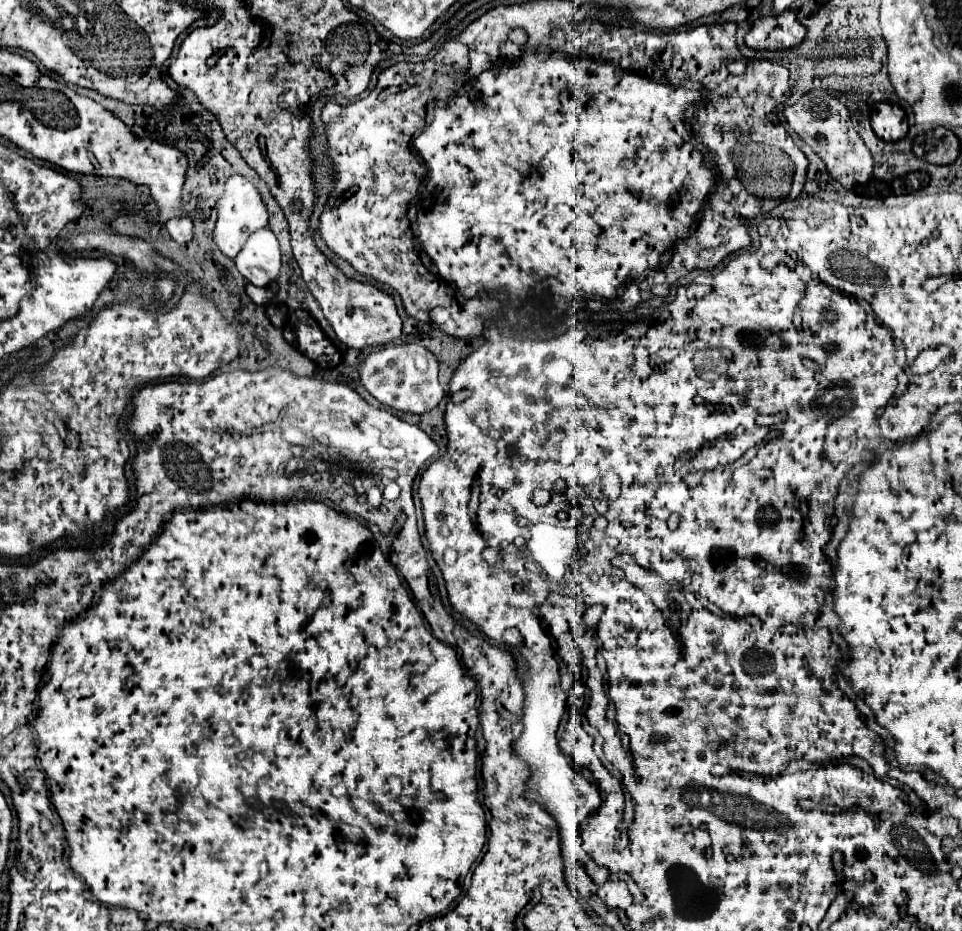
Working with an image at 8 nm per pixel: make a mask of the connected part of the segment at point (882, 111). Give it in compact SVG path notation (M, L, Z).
M876 103L870 109L870 123L874 133L884 141L900 141L908 133L906 113L894 103Z

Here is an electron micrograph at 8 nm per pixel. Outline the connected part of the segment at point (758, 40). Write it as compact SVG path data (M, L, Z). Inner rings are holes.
M792 11L754 21L746 35L746 45L754 51L780 51L798 47L806 39L806 27Z

